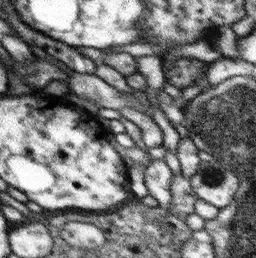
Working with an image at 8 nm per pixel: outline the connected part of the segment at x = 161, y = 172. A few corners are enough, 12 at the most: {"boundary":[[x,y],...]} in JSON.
{"boundary":[[150,161],[145,169],[148,195],[171,213],[168,164]]}

